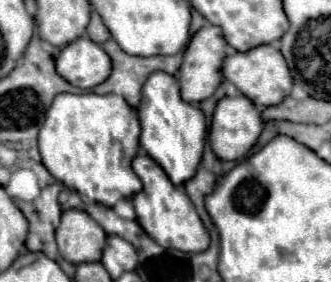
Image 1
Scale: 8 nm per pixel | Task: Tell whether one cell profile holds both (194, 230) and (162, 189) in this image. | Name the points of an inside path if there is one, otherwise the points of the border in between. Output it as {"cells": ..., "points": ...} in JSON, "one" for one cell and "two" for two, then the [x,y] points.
{"cells":"one","points":[[160,218],[156,206]]}

